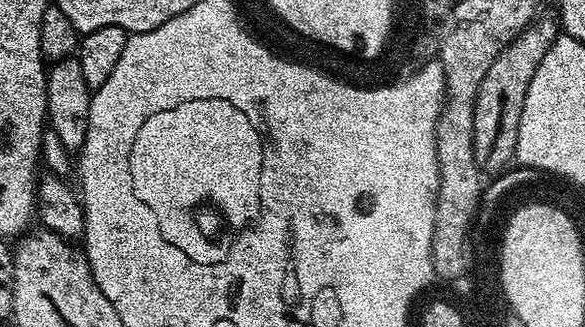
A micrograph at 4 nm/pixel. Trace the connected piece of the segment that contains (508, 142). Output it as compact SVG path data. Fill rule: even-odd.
M535 18L531 21L511 43L505 44L502 52L492 61L492 69L488 69L486 83L499 83L502 86L502 112L498 115L498 132L490 143L490 152L484 155L484 163L494 170L494 173L502 173L514 163L516 153L516 141L518 140L518 126L520 125L520 113L524 109L524 97L528 93L528 85L532 81L532 73L536 73L536 65L544 61L544 53L560 37L560 24L557 18Z

